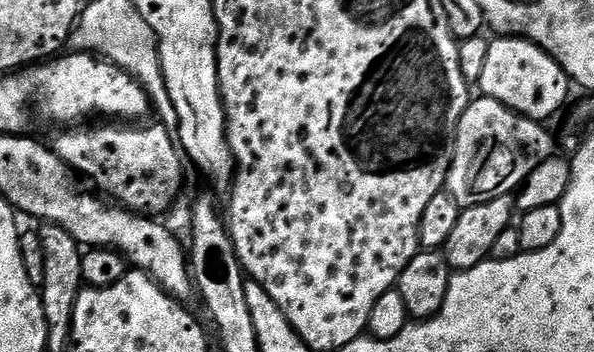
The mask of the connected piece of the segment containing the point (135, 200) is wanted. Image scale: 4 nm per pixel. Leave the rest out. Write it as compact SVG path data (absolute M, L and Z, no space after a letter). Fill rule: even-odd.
M90 123L85 127L70 127L59 132L62 134L52 141L52 148L70 170L75 174L83 173L95 185L91 186L107 198L136 213L162 215L158 213L168 212L182 189L183 158L167 126L146 124L150 123L137 127L130 123Z

